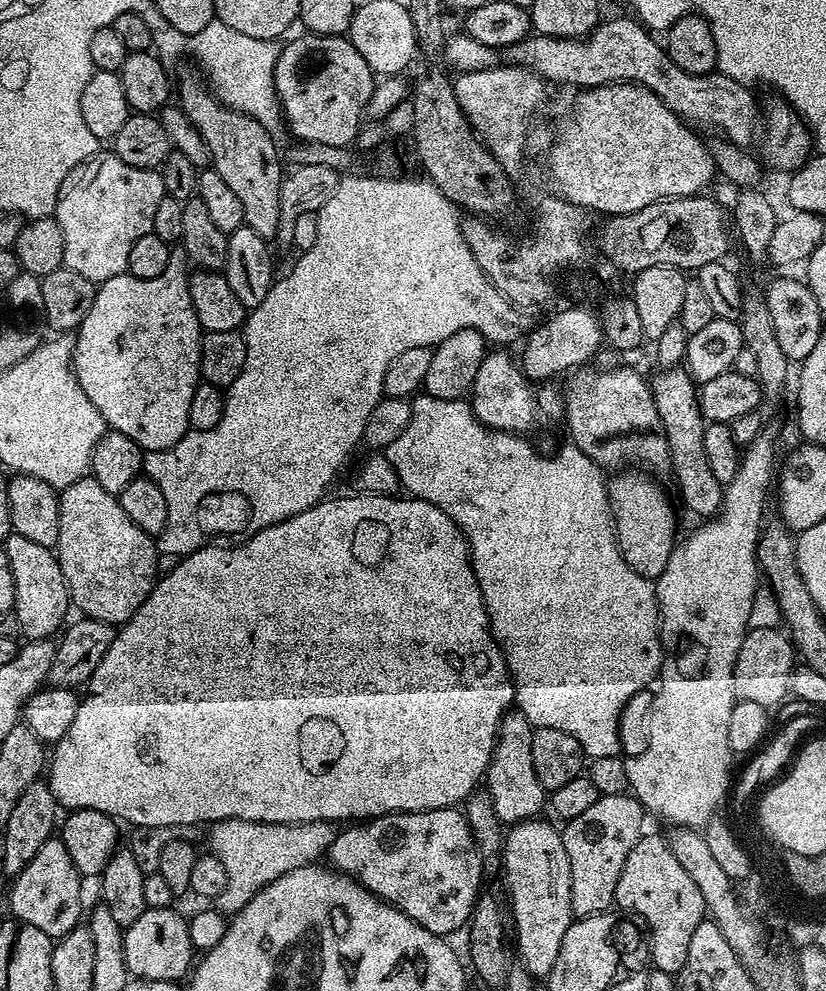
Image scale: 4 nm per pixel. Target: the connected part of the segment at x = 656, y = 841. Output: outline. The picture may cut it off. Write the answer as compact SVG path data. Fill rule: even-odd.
M645 834L630 850L622 874L618 874L615 907L633 916L640 916L648 925L650 937L650 964L652 968L673 974L686 966L686 954L690 951L690 938L694 929L706 919L702 890L694 886L690 874L682 870L678 858L674 858L671 843L660 836Z

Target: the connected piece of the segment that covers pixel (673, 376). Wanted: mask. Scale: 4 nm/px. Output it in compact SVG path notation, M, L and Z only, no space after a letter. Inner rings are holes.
M680 366L666 368L657 373L656 377L651 377L650 387L654 406L658 406L658 418L666 434L670 472L676 475L680 500L699 518L711 518L720 511L724 485L718 482L718 478L714 478L706 459L706 421L700 407L698 385L692 375Z

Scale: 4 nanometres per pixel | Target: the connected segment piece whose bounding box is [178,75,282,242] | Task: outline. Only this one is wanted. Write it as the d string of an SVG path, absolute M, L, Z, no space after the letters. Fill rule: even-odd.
M199 75L197 76L184 76L180 80L180 84L178 80L178 96L180 92L178 107L204 139L211 156L210 167L218 174L222 174L224 181L232 187L236 197L241 200L244 211L244 227L254 230L254 234L262 234L264 240L275 241L276 232L280 229L279 192L282 171L280 172L280 152L276 149L275 142L272 141L275 140L273 133L266 131L254 118L226 107L216 97L211 87Z

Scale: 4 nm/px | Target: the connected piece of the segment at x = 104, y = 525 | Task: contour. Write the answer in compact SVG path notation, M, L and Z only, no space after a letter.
M85 478L74 482L70 486L66 486L59 493L60 498L60 521L58 522L58 542L55 546L56 561L60 563L60 569L64 575L64 581L68 587L68 599L71 607L76 608L81 617L89 620L101 620L113 626L119 626L126 623L128 619L135 614L138 606L142 606L142 602L146 602L146 598L152 593L153 586L156 585L158 579L158 571L156 572L156 559L158 553L156 551L156 541L148 533L144 532L138 526L134 526L134 522L130 522L130 518L126 518L126 510L122 510L119 499L111 496L106 490L102 490L102 486L98 486L98 482L91 478Z

